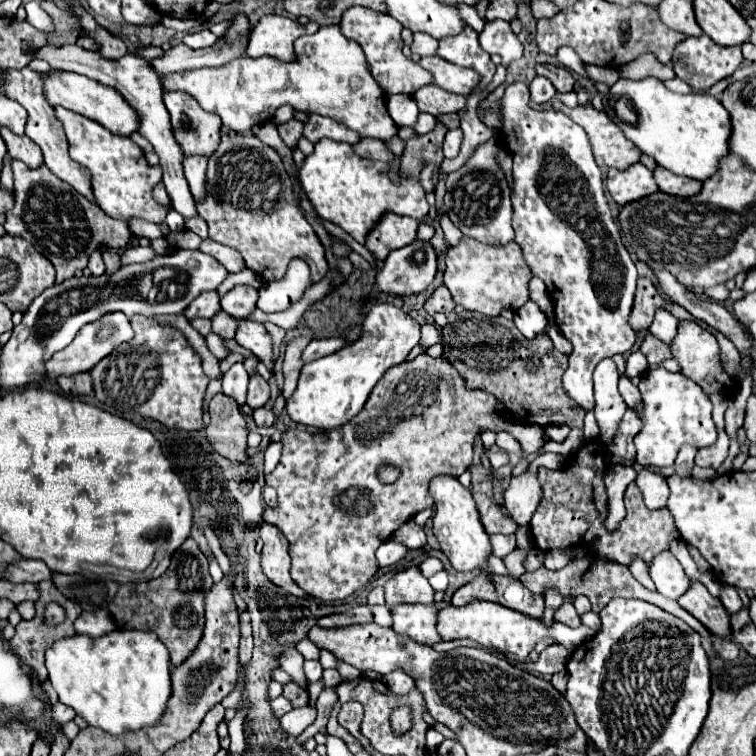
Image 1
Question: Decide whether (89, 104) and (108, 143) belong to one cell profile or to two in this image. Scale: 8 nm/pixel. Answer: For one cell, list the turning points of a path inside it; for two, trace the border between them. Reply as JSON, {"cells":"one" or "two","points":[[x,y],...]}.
{"cells":"two","points":[[62,106],[99,122],[104,128],[110,130],[112,134],[130,137]]}

